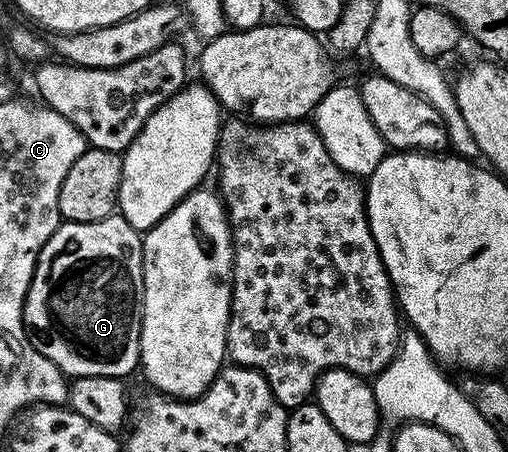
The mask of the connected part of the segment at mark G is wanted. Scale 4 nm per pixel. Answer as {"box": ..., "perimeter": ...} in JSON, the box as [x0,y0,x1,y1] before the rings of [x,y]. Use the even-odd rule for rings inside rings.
{"box":[23,214,143,379],"perimeter":[[[122,214],[110,215],[107,219],[92,223],[60,222],[59,228],[49,237],[49,241],[41,249],[39,260],[35,262],[35,272],[27,290],[27,300],[23,302],[23,326],[27,335],[42,355],[49,357],[53,365],[63,370],[64,375],[74,378],[107,377],[118,379],[126,377],[131,370],[139,367],[139,338],[141,337],[141,321],[143,320],[143,241],[140,232],[123,219]]]}

